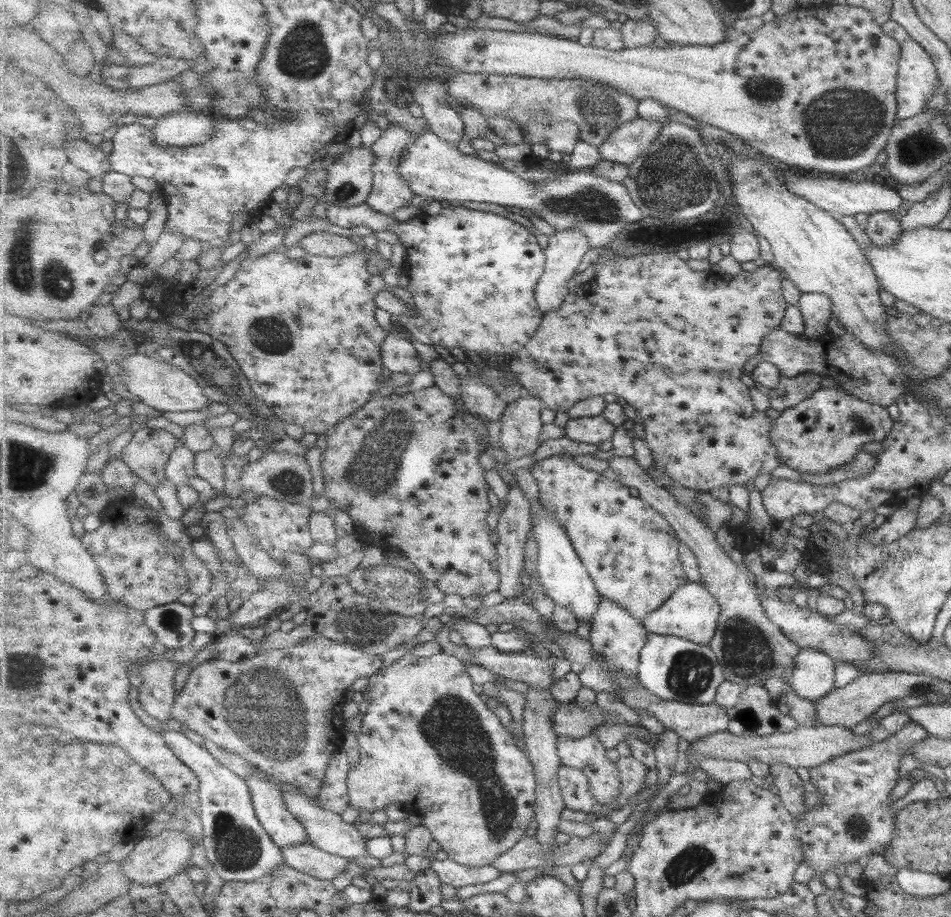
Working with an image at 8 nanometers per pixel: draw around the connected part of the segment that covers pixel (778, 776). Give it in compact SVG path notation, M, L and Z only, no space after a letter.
M780 763L769 765L769 770L773 776L773 782L779 790L783 805L789 810L789 813L793 814L793 819L801 819L807 808L804 807L801 800L801 795L804 792L802 781L798 778L795 770L787 764Z

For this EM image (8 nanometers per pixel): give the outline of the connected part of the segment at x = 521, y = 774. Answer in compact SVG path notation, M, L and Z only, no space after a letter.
M443 652L428 657L419 657L407 653L390 665L382 667L370 677L366 691L363 693L368 700L368 707L366 713L363 714L360 732L357 735L360 746L360 760L358 766L353 767L349 772L348 777L348 793L353 808L373 813L381 811L388 804L396 802L411 804L413 808L417 808L417 815L423 815L423 826L431 830L434 840L440 844L443 851L446 851L448 858L456 860L459 864L475 868L491 865L498 856L510 851L526 836L525 832L527 832L529 824L536 820L536 789L538 783L535 769L531 759L527 758L517 748L511 734L499 722L497 714L487 708L485 697L473 690L472 676L461 659Z

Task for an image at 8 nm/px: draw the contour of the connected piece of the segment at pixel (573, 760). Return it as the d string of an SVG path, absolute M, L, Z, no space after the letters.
M595 735L584 738L559 737L558 756L562 765L581 770L589 779L597 803L613 803L621 791L621 774L607 758L606 747Z

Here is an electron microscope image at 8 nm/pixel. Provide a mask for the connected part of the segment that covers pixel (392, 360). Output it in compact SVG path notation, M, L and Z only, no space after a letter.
M389 332L382 346L384 365L394 373L404 376L419 374L426 364L419 358L415 346L402 335Z

